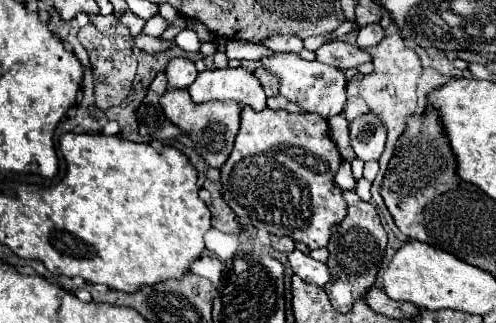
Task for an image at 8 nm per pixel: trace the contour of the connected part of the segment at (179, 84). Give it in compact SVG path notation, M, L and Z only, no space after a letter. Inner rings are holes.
M172 58L168 62L166 76L168 76L168 84L172 88L188 88L196 80L198 70L196 70L194 62L188 58Z

